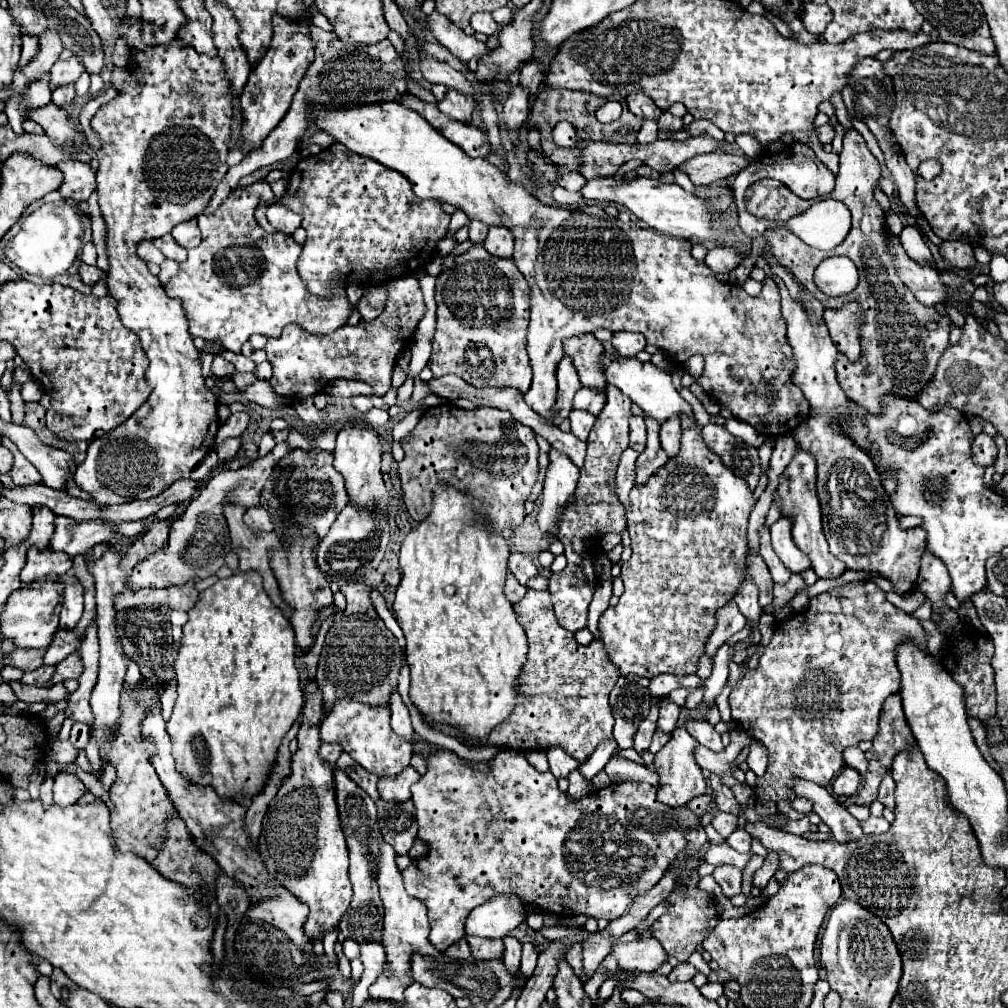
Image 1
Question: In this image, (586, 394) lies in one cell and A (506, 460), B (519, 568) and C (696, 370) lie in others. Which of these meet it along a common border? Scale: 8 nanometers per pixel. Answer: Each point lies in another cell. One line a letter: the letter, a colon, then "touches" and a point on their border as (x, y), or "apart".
A: apart
B: apart
C: apart

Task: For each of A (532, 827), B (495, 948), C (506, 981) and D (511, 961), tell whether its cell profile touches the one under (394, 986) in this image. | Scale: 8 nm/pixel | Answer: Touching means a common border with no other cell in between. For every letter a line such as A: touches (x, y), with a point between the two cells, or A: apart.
A: touches (426, 913)
B: apart
C: touches (421, 956)
D: apart

